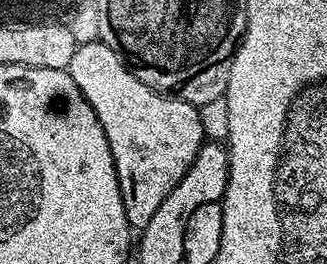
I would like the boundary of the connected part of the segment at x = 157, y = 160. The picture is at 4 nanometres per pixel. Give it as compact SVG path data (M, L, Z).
M100 42L78 44L67 71L95 110L103 134L107 134L119 178L119 194L123 194L123 214L127 214L130 229L145 228L151 222L151 214L159 210L159 202L187 174L206 139L198 105L183 102L173 94L156 92L139 82L121 55Z

